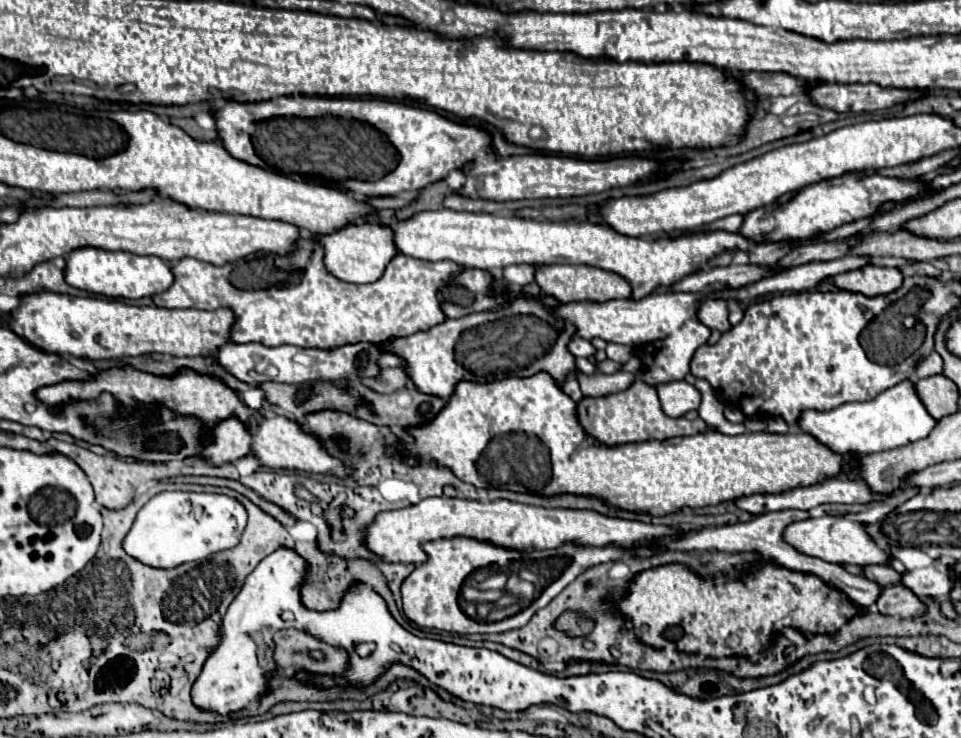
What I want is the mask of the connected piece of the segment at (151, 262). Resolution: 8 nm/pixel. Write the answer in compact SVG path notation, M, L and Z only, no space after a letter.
M72 250L70 252L70 272L68 272L68 256L66 256L66 282L74 288L80 288L90 294L100 294L106 298L126 298L138 300L144 296L154 296L166 292L174 274L170 274L170 264L162 258L154 256L138 256L130 252L110 252L110 250Z

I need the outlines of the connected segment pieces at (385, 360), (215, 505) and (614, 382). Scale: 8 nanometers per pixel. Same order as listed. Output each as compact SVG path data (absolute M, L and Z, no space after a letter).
M385 353L378 359L378 365L383 369L386 367L402 367L405 360L391 353Z
M160 492L138 512L122 546L130 556L148 566L174 568L184 562L204 560L213 553L236 546L244 526L246 508L236 498L206 492Z
M625 371L610 375L600 372L594 375L580 374L578 380L580 380L580 388L584 396L608 396L608 394L626 390L636 380L636 376Z

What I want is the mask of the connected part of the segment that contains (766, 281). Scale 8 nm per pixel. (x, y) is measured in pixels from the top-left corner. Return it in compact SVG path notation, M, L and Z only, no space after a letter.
M844 256L838 260L830 262L810 262L804 266L794 266L788 272L778 272L774 276L766 276L756 284L750 284L740 290L726 290L724 298L740 298L744 302L756 298L756 296L766 296L774 292L802 292L802 290L812 290L818 282L822 282L828 276L836 276L840 272L856 270L866 266L870 260L864 256Z

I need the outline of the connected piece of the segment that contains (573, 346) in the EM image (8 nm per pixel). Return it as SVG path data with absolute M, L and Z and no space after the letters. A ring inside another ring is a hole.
M572 338L570 340L570 344L568 344L568 350L570 350L570 354L574 354L574 356L584 356L584 358L588 358L588 356L594 356L594 346L588 342L588 340L584 340L584 338Z

